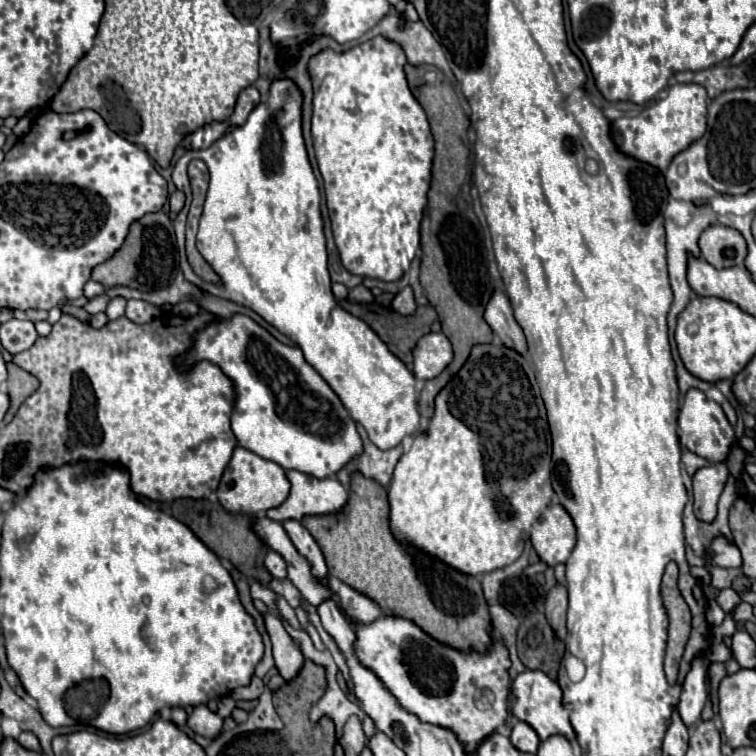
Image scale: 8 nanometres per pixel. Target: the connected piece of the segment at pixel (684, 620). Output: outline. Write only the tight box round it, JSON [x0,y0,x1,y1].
[662,563,692,649]

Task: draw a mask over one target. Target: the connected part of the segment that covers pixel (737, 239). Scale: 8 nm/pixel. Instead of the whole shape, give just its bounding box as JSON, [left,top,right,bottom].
[700,223,746,269]

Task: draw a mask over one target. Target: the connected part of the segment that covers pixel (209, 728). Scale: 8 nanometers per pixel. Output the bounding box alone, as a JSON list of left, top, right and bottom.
[186,705,222,737]

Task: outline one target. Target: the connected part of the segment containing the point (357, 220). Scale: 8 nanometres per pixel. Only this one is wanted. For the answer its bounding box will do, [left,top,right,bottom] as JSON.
[310,37,434,281]

